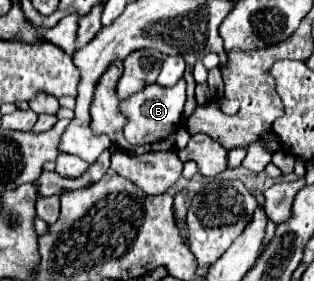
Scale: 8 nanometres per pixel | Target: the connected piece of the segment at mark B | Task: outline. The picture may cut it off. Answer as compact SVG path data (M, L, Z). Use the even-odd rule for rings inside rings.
M185 80L177 82L177 86L165 90L163 86L147 86L141 90L141 94L133 94L133 98L127 98L121 102L121 110L127 116L127 126L123 130L125 140L131 146L143 146L153 144L161 138L165 138L169 132L175 132L181 122L181 110L185 104Z

